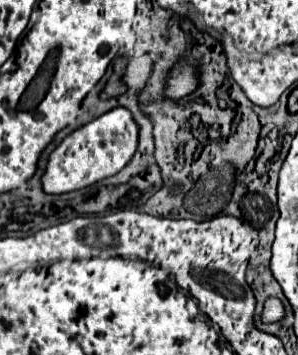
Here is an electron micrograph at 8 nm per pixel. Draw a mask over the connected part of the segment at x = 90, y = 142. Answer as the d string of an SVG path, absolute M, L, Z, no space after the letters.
M115 108L93 122L77 128L63 138L61 144L49 154L47 168L41 176L41 188L47 194L65 194L91 186L103 178L117 174L135 154L137 148L137 124L127 108Z

